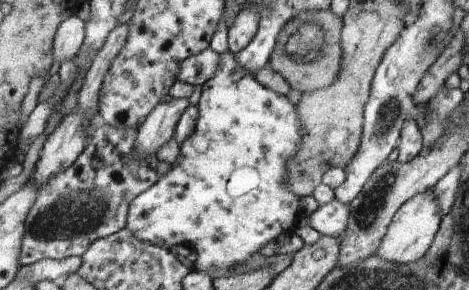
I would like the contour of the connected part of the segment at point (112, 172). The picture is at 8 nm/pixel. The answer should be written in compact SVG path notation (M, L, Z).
M100 122L92 142L72 168L54 176L40 191L28 214L20 258L23 266L44 259L83 256L95 241L127 229L132 202L160 178L146 162L136 160L138 138L139 130L120 130Z

